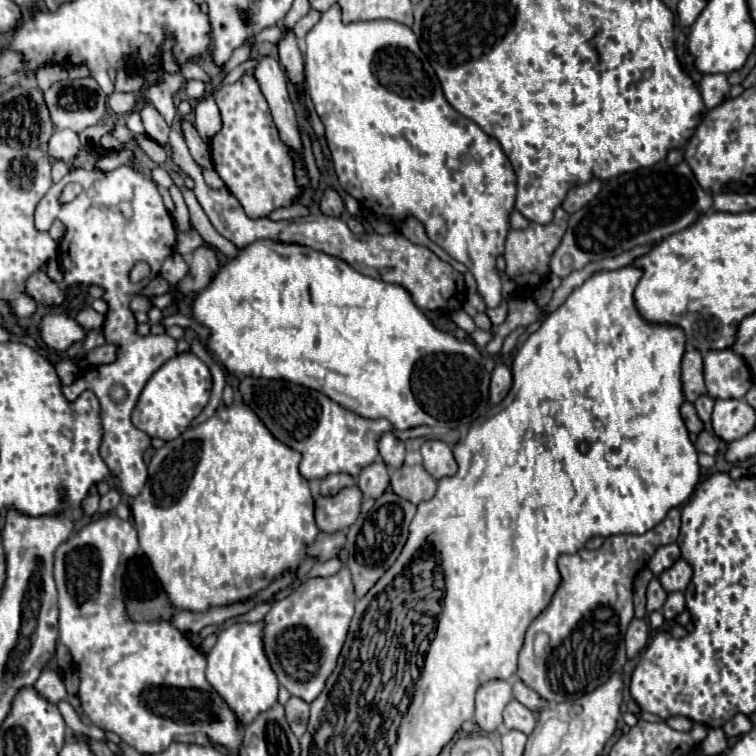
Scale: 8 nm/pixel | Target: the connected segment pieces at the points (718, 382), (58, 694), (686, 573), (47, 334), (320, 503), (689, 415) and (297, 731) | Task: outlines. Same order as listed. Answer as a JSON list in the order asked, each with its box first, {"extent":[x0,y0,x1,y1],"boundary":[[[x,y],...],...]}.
[{"extent":[704,349,752,399],"boundary":[[[734,349],[710,351],[704,357],[704,379],[714,399],[742,399],[752,387],[750,369]]]},{"extent":[34,669,66,703],"boundary":[[[44,669],[34,687],[44,699],[52,703],[60,703],[62,699],[66,699],[66,685],[58,669]]]},{"extent":[660,557,692,593],"boundary":[[[682,557],[680,561],[676,561],[676,565],[672,565],[660,575],[660,583],[668,593],[686,591],[690,581],[692,581],[692,565],[688,565]]]},{"extent":[40,315,88,353],"boundary":[[[46,315],[42,319],[40,331],[44,343],[58,353],[66,353],[74,343],[82,343],[88,335],[80,323],[66,315]]]},{"extent":[316,485,362,533],"boundary":[[[358,485],[342,489],[334,497],[316,499],[316,525],[324,533],[346,531],[356,523],[362,509],[362,493]]]},{"extent":[680,401,704,435],"boundary":[[[684,401],[680,413],[682,413],[682,419],[684,419],[690,433],[700,435],[704,431],[704,425],[702,425],[702,421],[700,421],[700,417],[698,417],[698,413],[696,413],[696,409],[694,409],[694,405],[690,401]]]},{"extent":[286,697,310,737],"boundary":[[[290,697],[290,701],[286,703],[286,719],[296,737],[304,735],[308,727],[308,717],[310,717],[310,705],[300,701],[298,697]]]}]

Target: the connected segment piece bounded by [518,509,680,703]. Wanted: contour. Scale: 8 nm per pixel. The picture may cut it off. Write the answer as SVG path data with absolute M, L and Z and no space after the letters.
M670 509L666 519L644 535L612 535L604 539L604 545L596 551L580 549L572 555L558 557L558 569L562 581L550 601L550 605L530 623L526 639L518 657L518 675L520 679L538 691L550 703L562 703L568 699L580 699L584 693L590 693L598 685L606 683L610 675L622 671L626 663L624 651L624 633L634 617L632 589L634 577L640 569L646 567L648 559L660 545L676 543L680 535L680 511Z

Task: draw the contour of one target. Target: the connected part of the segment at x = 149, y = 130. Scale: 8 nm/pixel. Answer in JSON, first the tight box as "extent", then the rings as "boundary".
{"extent":[140,103,168,145],"boundary":[[[146,103],[142,107],[140,115],[142,115],[142,123],[144,123],[144,129],[146,129],[146,135],[150,139],[154,139],[156,143],[160,143],[160,145],[168,145],[168,125],[156,113],[156,109],[150,103]]]}

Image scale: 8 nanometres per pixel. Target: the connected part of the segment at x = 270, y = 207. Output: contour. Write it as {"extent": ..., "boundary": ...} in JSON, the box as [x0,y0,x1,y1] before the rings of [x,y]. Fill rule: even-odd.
{"extent":[212,75,300,219],"boundary":[[[242,75],[232,85],[222,85],[214,95],[224,127],[212,139],[212,161],[230,193],[240,201],[252,219],[268,217],[274,209],[288,207],[300,193],[294,179],[294,163],[288,147],[280,141],[272,123],[268,103],[252,75]]]}

